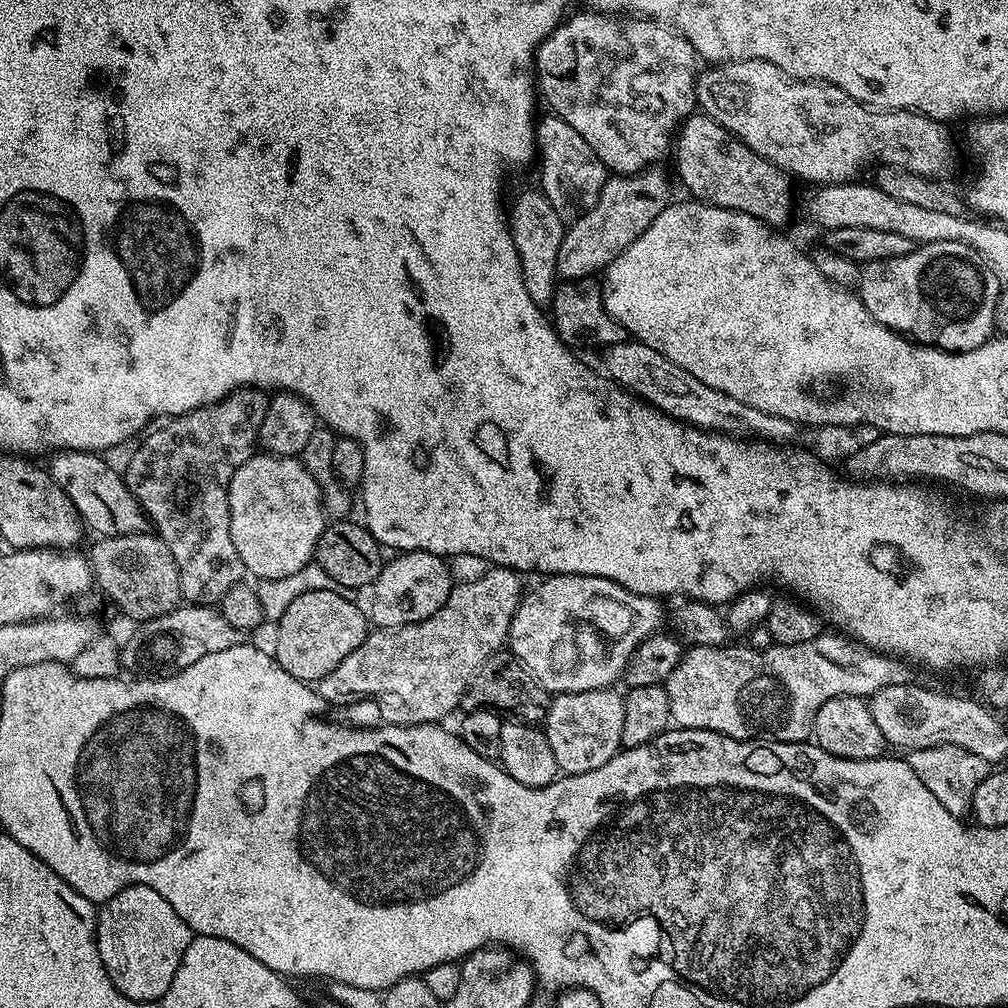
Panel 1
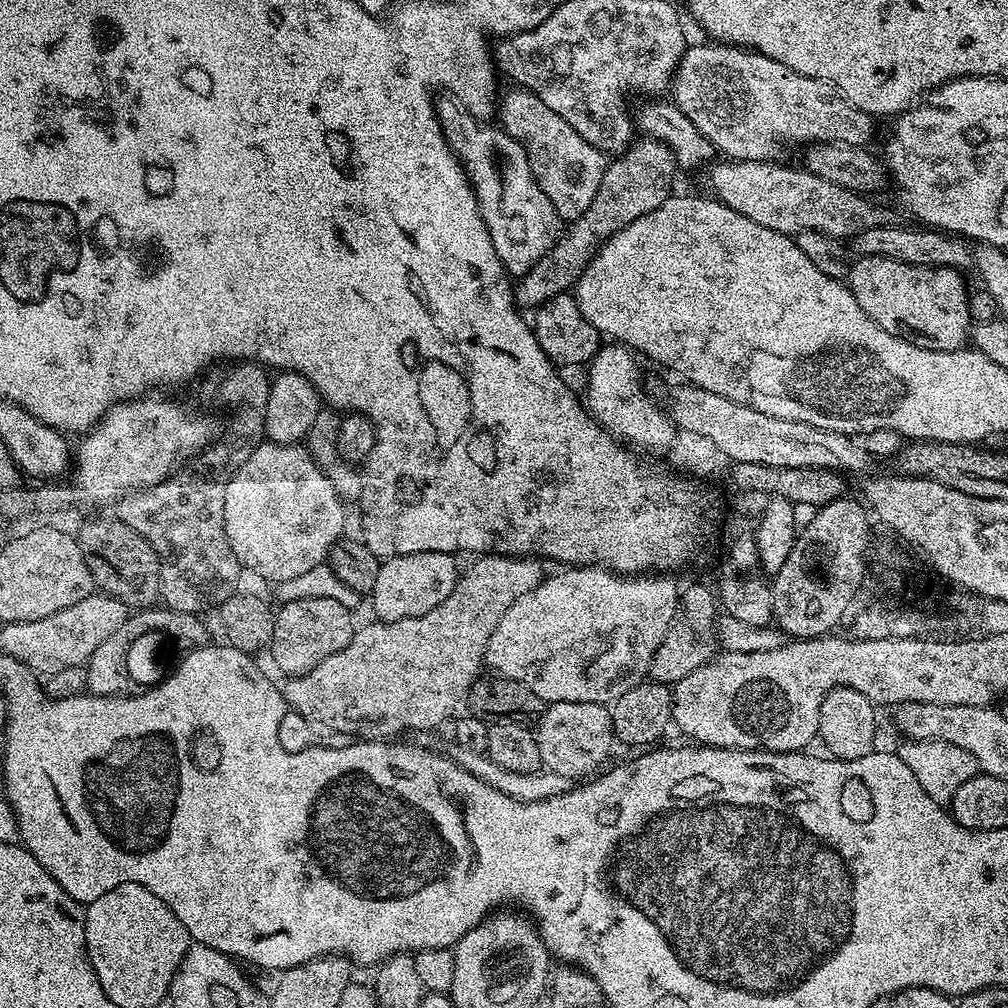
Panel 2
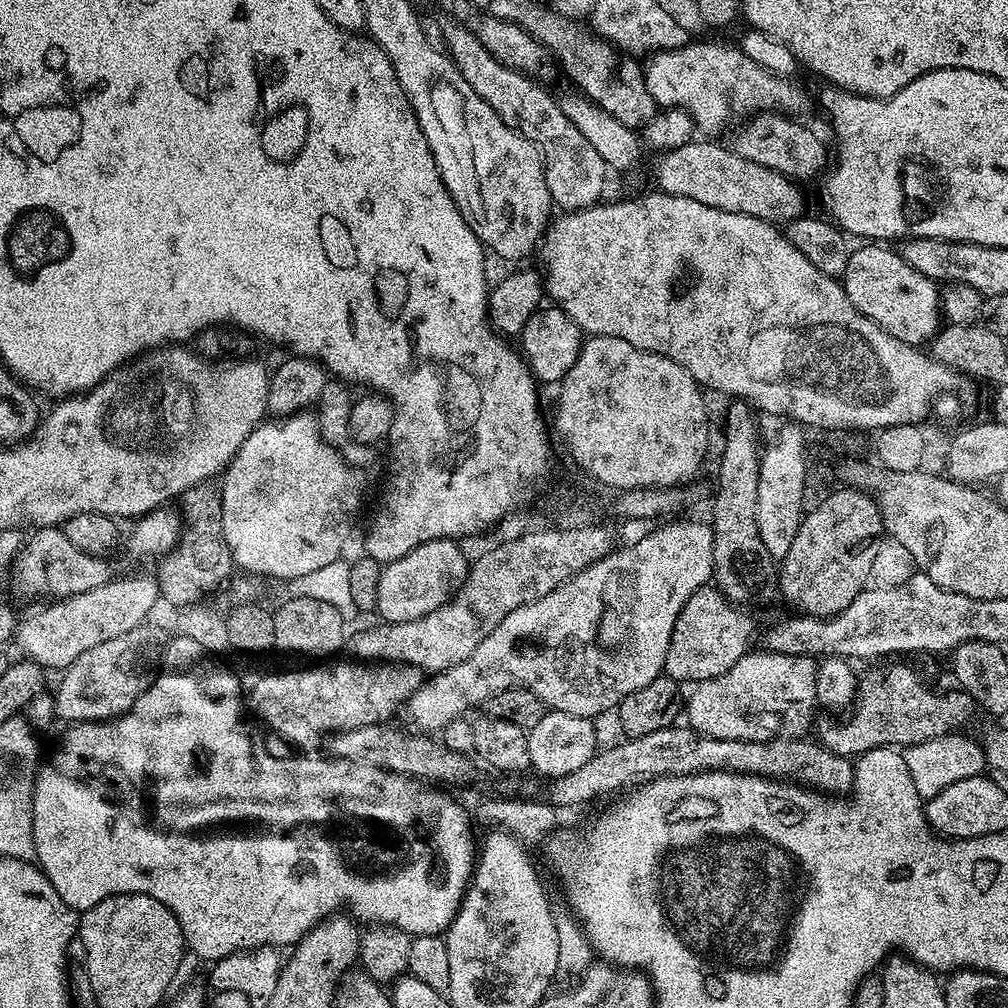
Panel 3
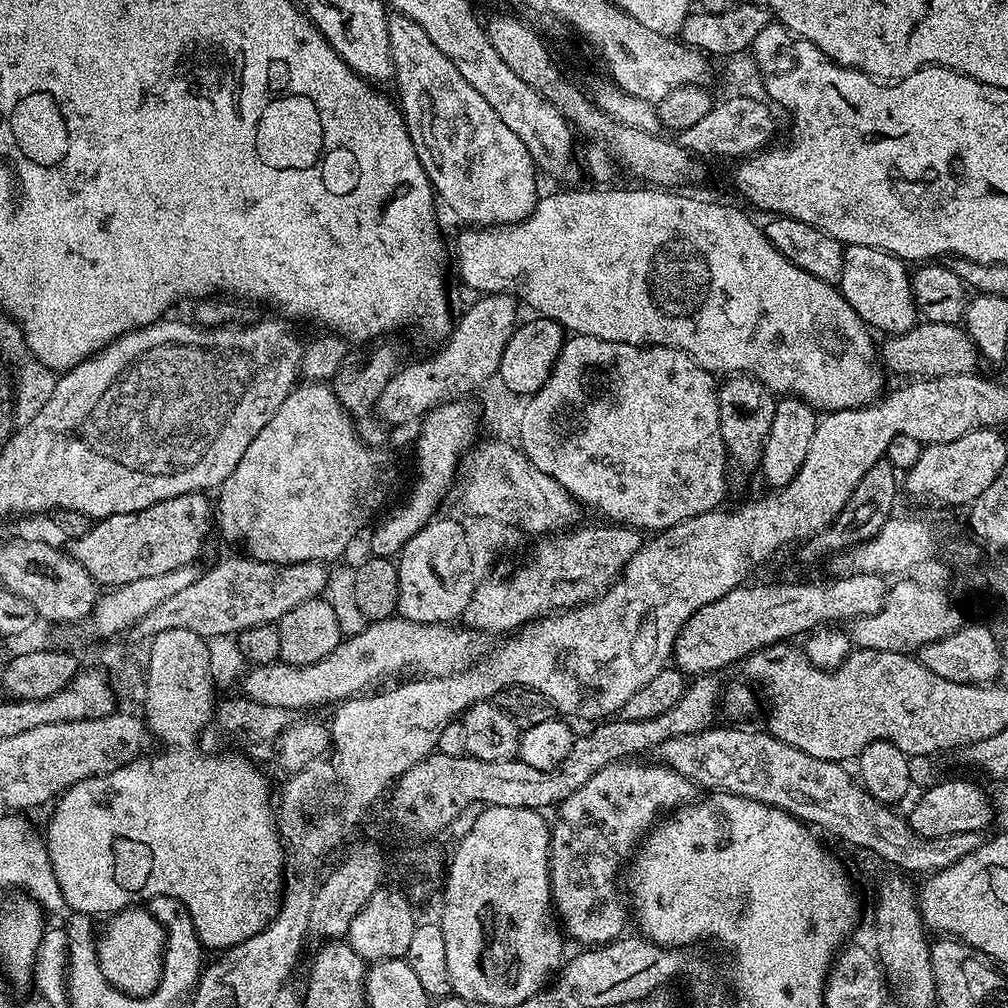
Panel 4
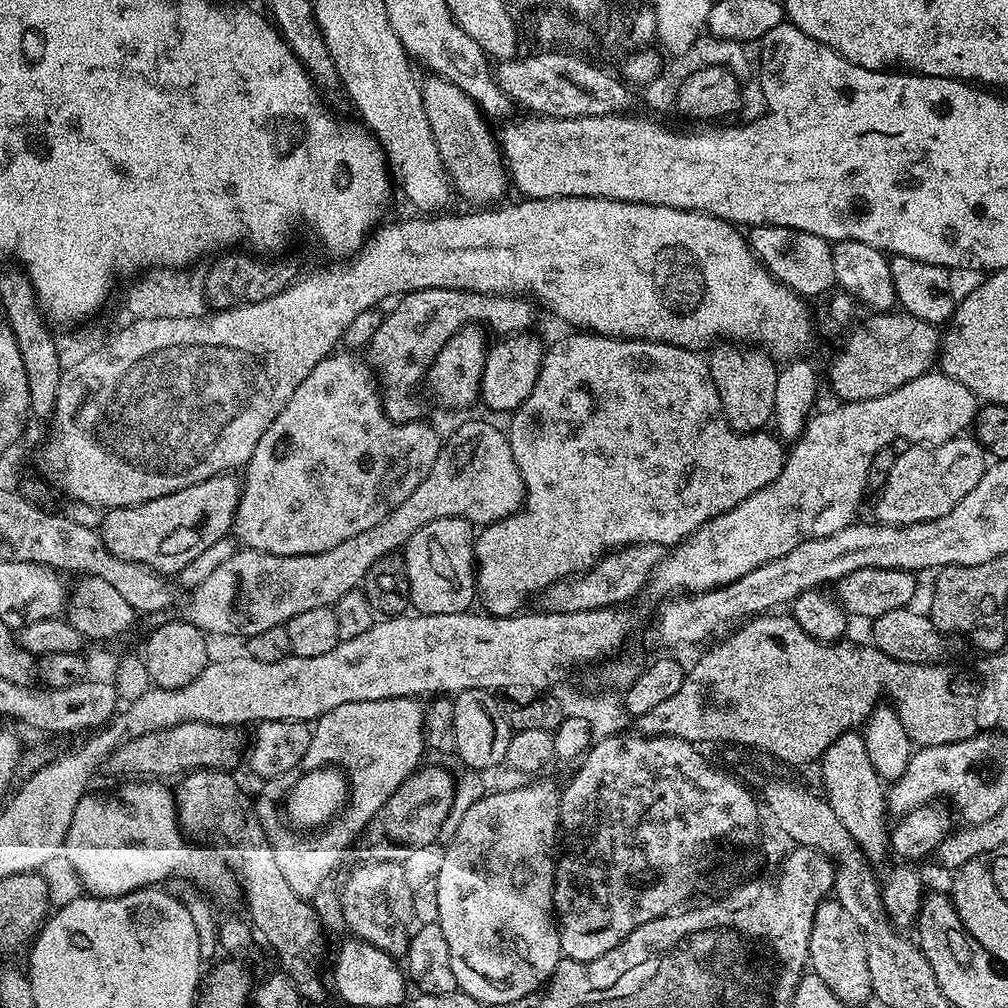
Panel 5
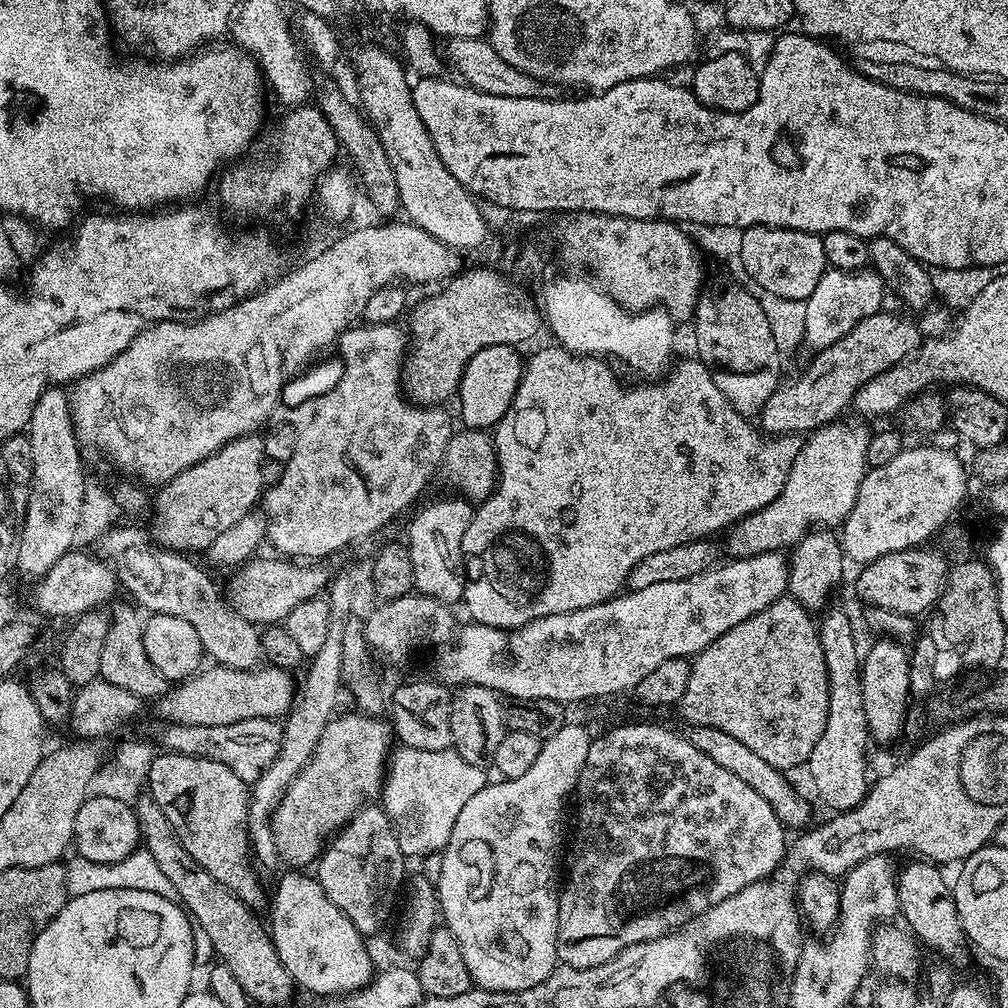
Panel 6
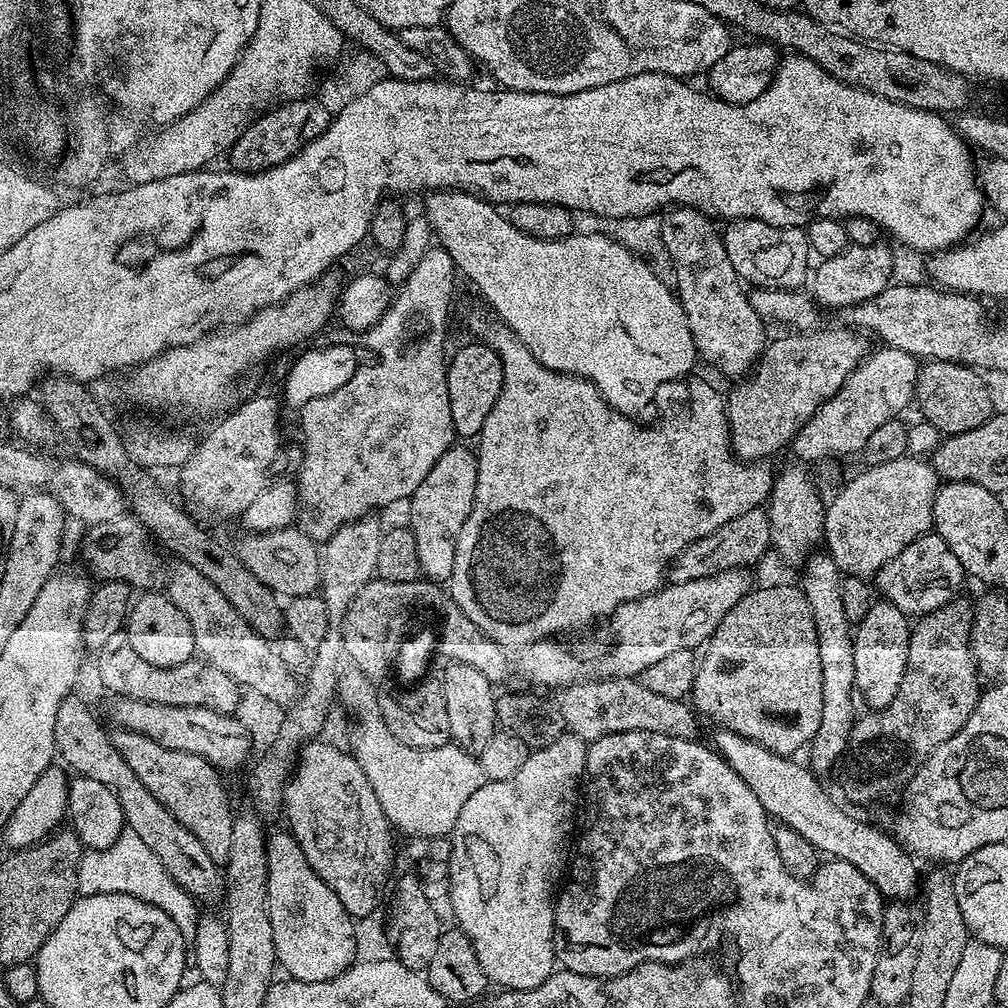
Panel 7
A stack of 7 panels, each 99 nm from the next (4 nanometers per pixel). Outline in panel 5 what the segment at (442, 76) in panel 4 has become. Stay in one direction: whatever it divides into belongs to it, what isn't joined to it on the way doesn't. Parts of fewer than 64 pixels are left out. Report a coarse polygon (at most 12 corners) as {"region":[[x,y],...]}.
{"region":[[435,74],[423,106],[455,193],[490,200],[510,182],[483,109]]}

